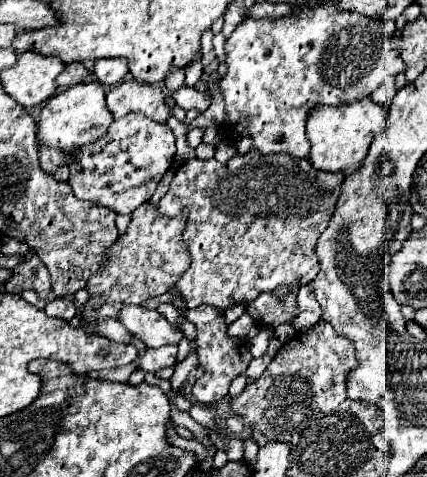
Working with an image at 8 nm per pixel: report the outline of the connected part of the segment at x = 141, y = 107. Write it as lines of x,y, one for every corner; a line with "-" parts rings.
124,79
106,93
106,107
114,119
128,113
144,113
152,121
166,123
172,113
158,85
144,85
136,79

